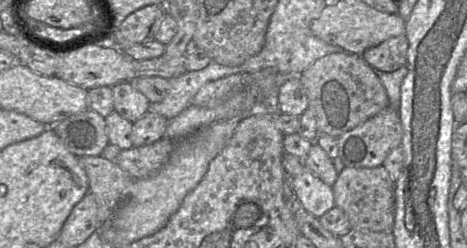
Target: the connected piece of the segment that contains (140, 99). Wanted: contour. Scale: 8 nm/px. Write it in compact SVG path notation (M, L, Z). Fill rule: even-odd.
M121 82L112 87L114 111L121 117L135 123L150 108L150 102L131 82Z

